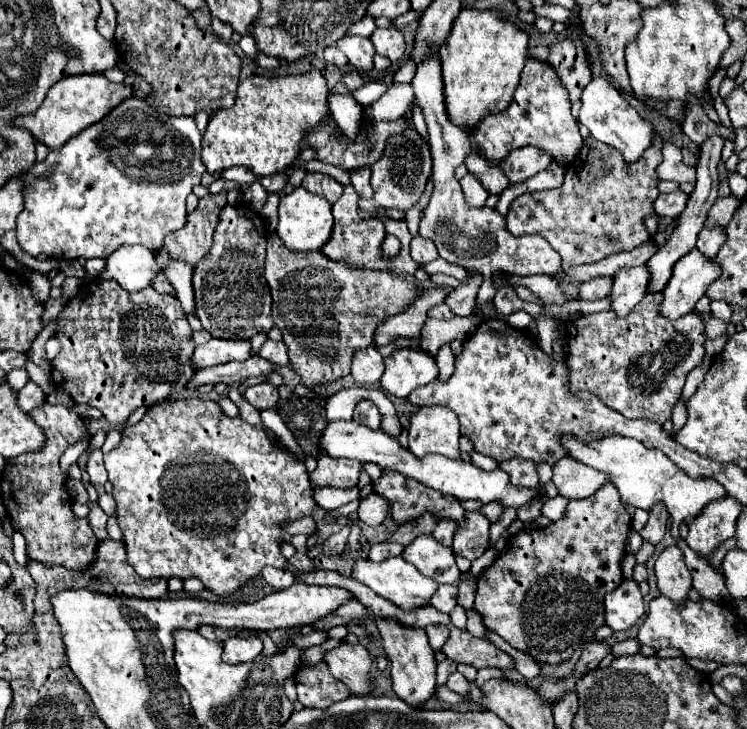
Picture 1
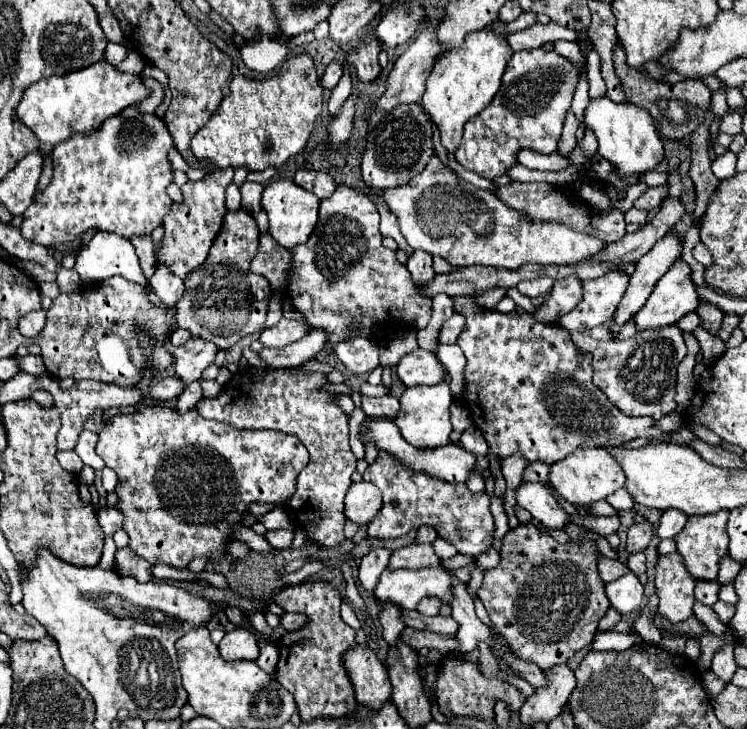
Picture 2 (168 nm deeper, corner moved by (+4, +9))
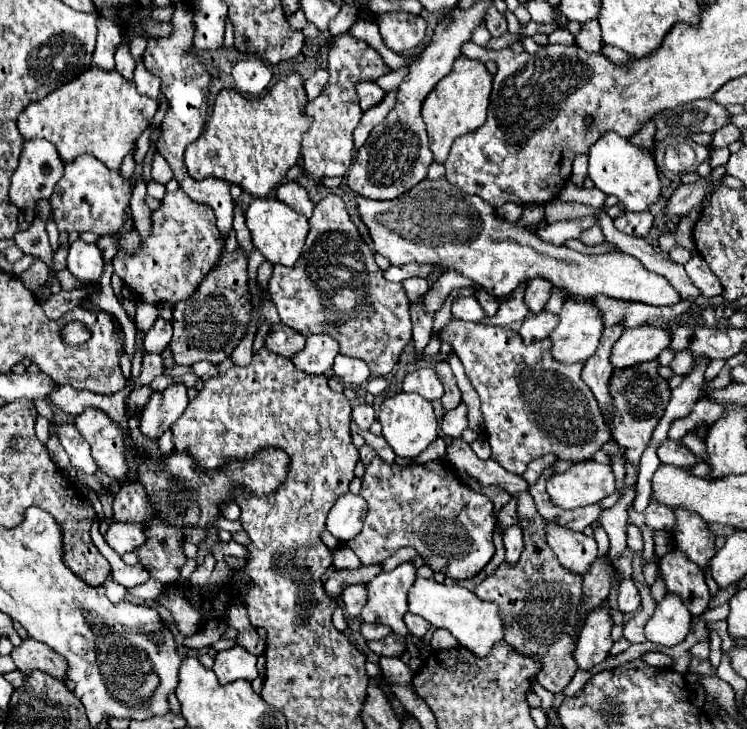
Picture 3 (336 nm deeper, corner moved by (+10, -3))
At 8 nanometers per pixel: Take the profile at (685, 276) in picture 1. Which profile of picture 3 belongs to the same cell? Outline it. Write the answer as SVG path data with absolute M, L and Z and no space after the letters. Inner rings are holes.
M628 328L612 348L612 366L626 368L656 358L670 344L666 328Z

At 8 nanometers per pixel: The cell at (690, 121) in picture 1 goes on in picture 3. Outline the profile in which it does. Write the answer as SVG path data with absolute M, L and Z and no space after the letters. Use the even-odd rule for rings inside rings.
M607 44L603 45L602 52L607 58L618 65L627 65L631 60L630 55L628 55L626 52Z

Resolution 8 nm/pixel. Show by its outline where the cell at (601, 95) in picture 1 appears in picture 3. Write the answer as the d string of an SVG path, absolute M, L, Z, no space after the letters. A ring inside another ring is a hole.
M606 132L598 138L598 142L590 146L588 156L590 156L588 176L592 178L596 188L600 188L604 194L616 196L626 210L642 212L648 210L652 202L656 202L660 194L660 178L650 150L630 144L628 138L622 138L616 132Z

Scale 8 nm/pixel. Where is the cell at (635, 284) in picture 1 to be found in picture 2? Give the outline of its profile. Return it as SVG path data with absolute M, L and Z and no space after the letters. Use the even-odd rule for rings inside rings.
M608 272L600 278L584 282L582 302L560 318L560 326L568 332L584 332L608 322L624 296L626 286L628 276L616 276L616 272Z

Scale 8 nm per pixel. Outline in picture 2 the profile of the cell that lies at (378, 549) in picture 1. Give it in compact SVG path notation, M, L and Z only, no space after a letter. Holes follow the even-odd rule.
M376 548L376 550L370 550L360 566L358 566L358 582L362 586L362 590L366 592L374 592L376 588L376 582L380 578L380 574L384 572L386 564L388 564L388 558L390 558L390 552L384 550L384 548Z

